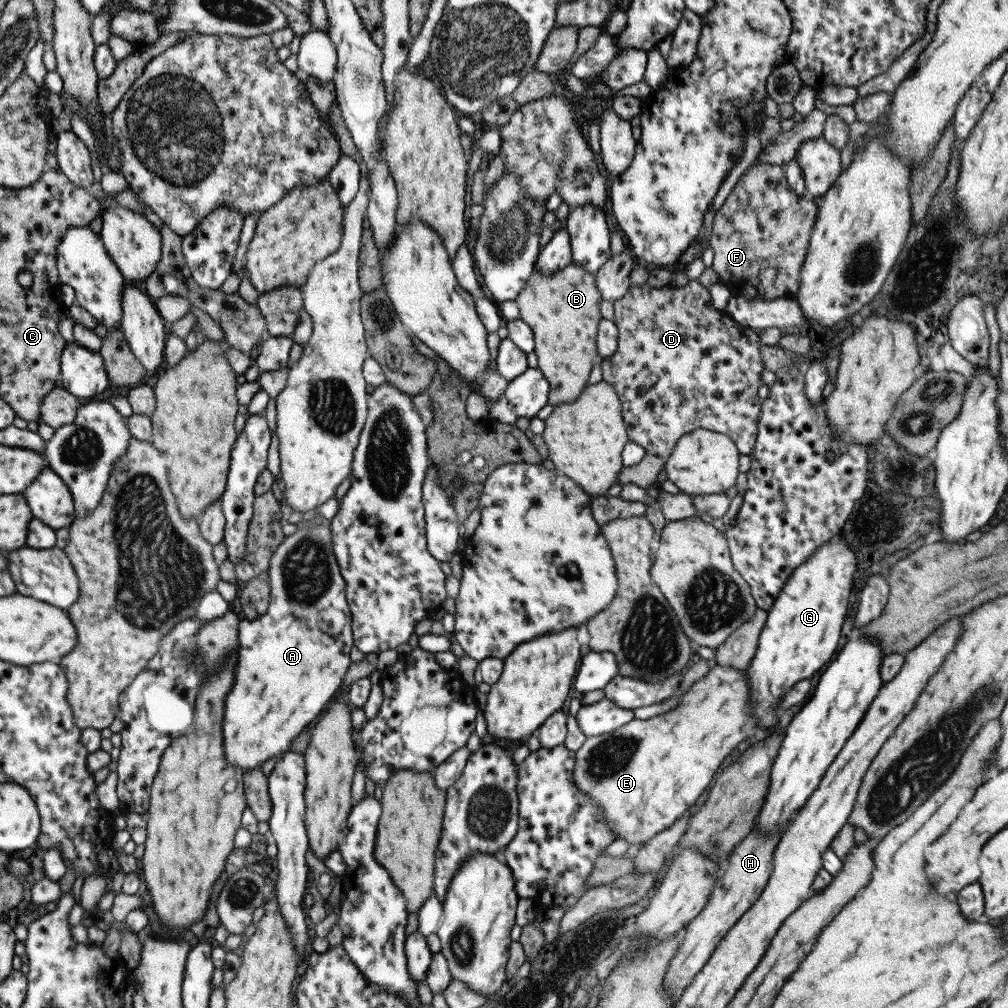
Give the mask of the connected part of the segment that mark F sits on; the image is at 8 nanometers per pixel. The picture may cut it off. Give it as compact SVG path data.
M760 161L748 167L724 204L715 212L709 247L714 252L712 270L718 274L720 283L730 290L731 296L743 296L748 300L761 298L774 300L780 297L794 298L799 293L799 278L809 240L818 214L814 198L799 195L790 190L785 169Z

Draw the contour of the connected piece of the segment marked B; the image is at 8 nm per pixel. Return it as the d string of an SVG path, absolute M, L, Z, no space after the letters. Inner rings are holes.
M572 262L558 272L543 275L535 268L528 277L526 289L519 292L516 304L520 317L530 326L535 338L538 368L549 382L549 399L552 406L576 400L584 387L592 366L601 359L597 353L597 330L603 317L595 274Z

